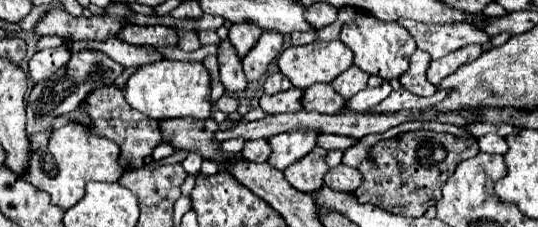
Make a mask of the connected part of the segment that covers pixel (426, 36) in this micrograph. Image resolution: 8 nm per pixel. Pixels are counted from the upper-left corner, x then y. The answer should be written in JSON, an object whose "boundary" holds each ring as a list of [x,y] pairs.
{"boundary":[[[398,19],[398,23],[408,29],[408,33],[414,37],[418,49],[430,53],[432,59],[440,59],[464,45],[470,43],[488,43],[490,37],[476,29],[468,27],[468,23],[454,23],[454,25],[426,25],[426,23],[412,23],[410,19]]]}

